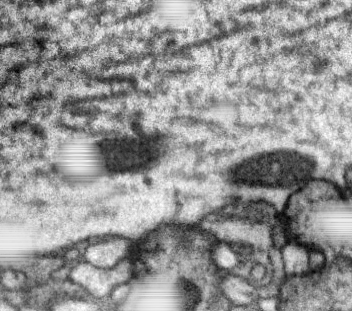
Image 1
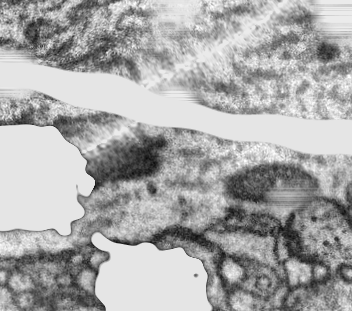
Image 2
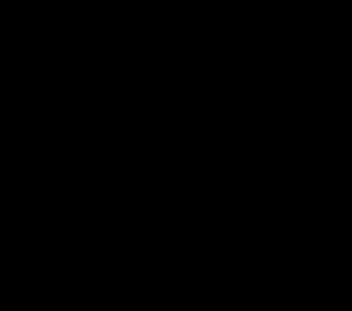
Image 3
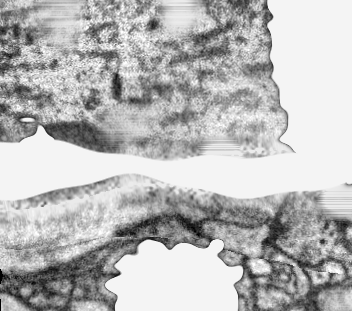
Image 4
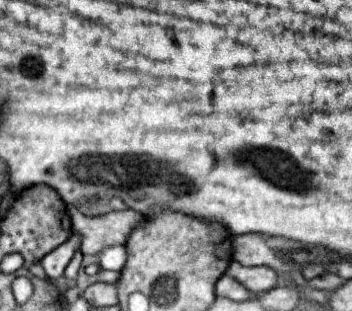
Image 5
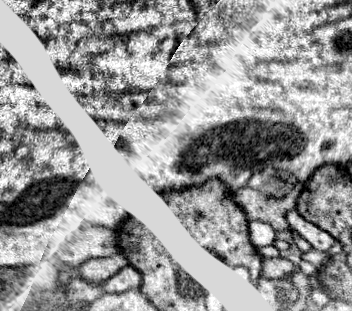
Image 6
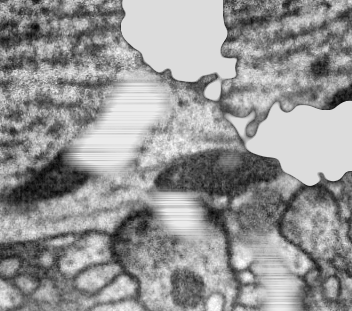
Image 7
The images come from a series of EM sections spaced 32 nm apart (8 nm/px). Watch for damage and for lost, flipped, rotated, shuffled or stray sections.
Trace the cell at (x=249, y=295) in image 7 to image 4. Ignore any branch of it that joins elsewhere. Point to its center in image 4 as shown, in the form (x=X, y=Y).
(x=273, y=299)

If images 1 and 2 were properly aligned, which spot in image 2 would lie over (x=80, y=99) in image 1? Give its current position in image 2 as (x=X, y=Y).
(x=72, y=119)

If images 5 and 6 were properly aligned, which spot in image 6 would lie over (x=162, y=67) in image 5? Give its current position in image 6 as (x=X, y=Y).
(x=207, y=49)

